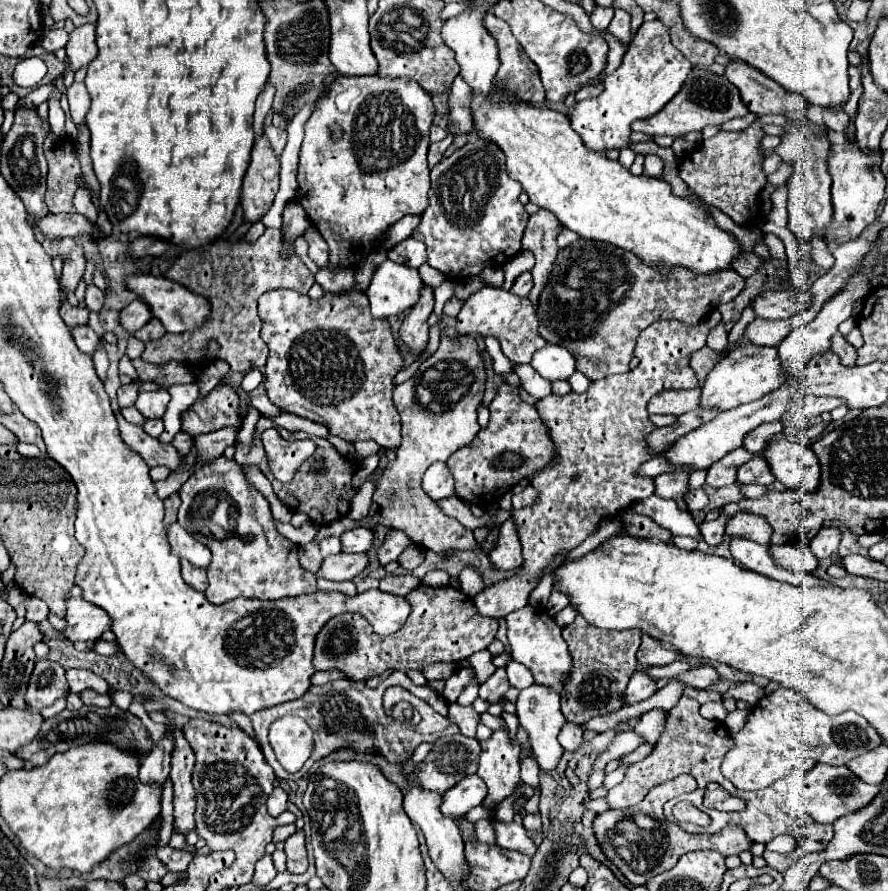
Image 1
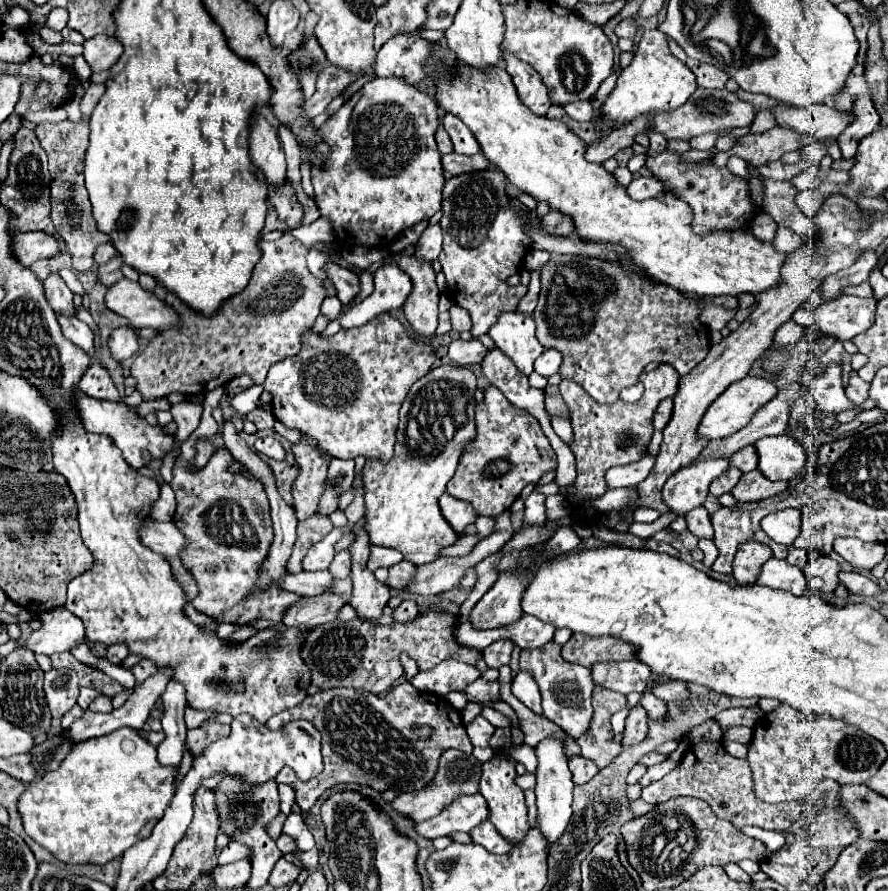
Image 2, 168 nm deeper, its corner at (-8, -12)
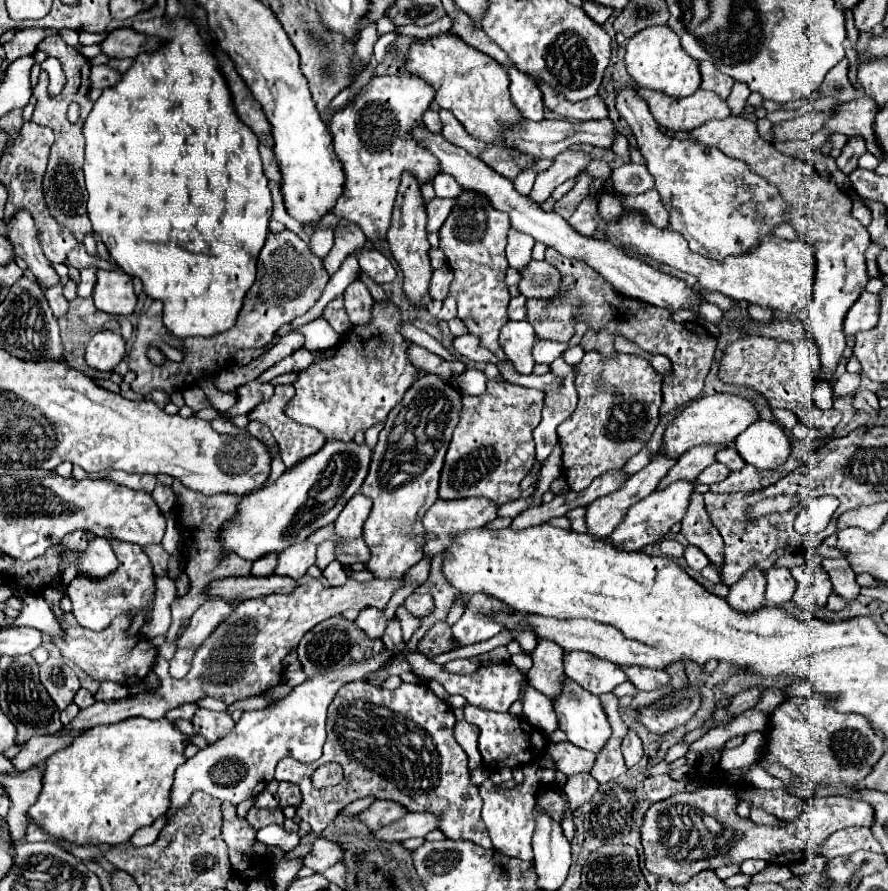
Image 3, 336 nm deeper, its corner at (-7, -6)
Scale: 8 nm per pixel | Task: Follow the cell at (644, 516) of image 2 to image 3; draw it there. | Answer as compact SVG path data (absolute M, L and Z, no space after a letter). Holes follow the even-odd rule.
M663 539L660 543L660 548L663 554L668 557L682 557L684 546L676 540Z

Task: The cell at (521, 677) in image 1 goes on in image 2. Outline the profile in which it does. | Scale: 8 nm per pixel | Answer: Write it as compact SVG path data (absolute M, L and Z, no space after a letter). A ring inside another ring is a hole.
M519 672L513 682L511 682L511 692L515 694L515 698L519 698L529 710L533 710L535 714L541 714L541 694L539 688L535 684L535 680L531 678L531 674L527 672Z

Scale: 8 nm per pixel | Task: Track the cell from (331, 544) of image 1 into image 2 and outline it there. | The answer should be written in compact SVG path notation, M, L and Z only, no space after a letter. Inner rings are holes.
M333 528L321 542L313 544L307 552L307 556L303 558L303 570L325 570L329 568L331 560L335 558L335 544L343 538L343 530L341 528Z

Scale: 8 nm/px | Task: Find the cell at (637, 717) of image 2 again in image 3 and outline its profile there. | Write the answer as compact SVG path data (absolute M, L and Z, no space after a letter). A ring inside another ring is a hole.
M628 730L628 734L624 736L624 740L622 740L622 754L624 754L624 760L626 760L626 768L632 768L632 766L636 766L642 760L642 756L644 756L642 742L636 736L634 730Z

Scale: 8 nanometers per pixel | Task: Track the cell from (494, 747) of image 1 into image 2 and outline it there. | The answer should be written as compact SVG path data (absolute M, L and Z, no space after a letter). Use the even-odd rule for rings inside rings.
M493 756L491 760L487 760L483 764L483 776L481 776L481 794L489 804L491 816L489 820L493 822L493 826L499 830L499 834L503 834L507 840L519 844L523 834L529 830L527 824L527 806L525 806L525 794L523 790L515 784L517 772L515 772L515 760L511 756Z

